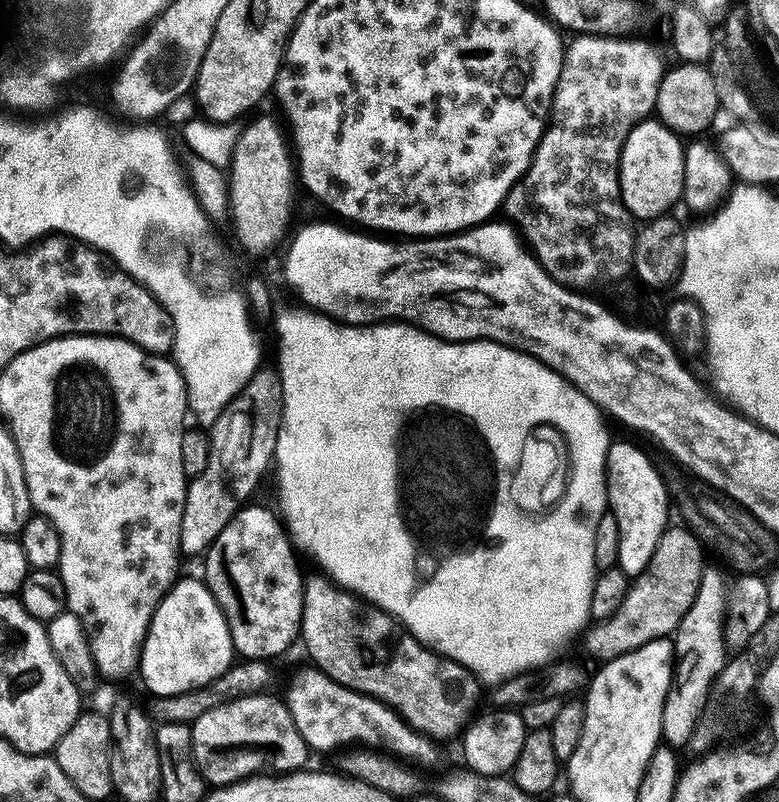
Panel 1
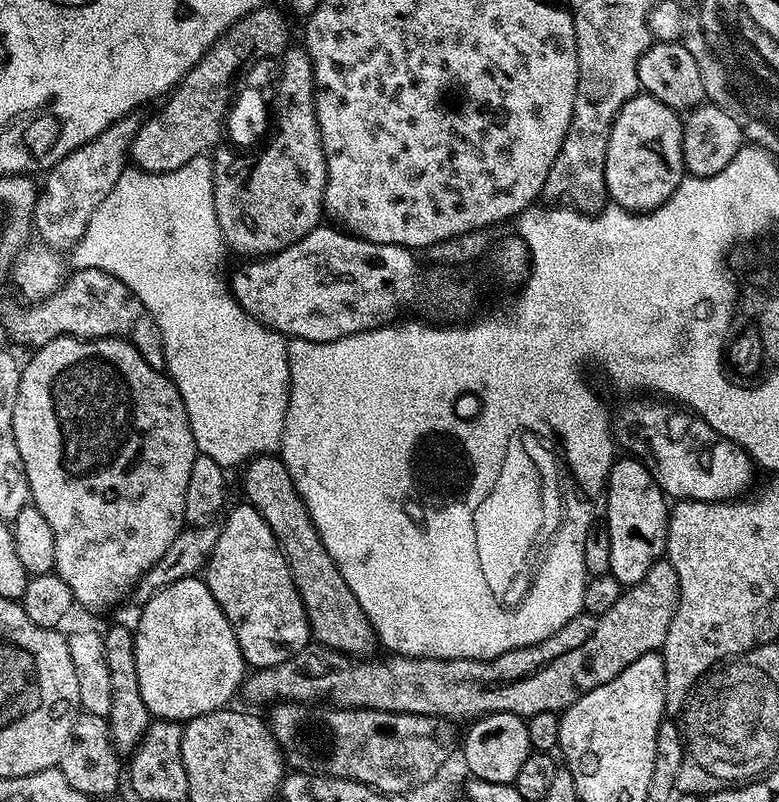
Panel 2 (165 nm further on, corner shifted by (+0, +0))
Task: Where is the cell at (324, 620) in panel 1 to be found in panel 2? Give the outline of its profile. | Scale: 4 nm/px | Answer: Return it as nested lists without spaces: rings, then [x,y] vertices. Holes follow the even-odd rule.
[[[261,454],[247,461],[244,470],[243,499],[253,504],[262,514],[262,518],[266,518],[270,530],[284,551],[288,569],[294,578],[294,586],[308,615],[311,639],[315,643],[325,644],[328,648],[347,652],[349,656],[357,658],[375,653],[372,651],[378,648],[376,629],[366,618],[362,606],[358,606],[354,590],[346,586],[346,578],[342,578],[334,558],[330,558],[326,546],[322,546],[318,530],[283,460],[276,454]]]

